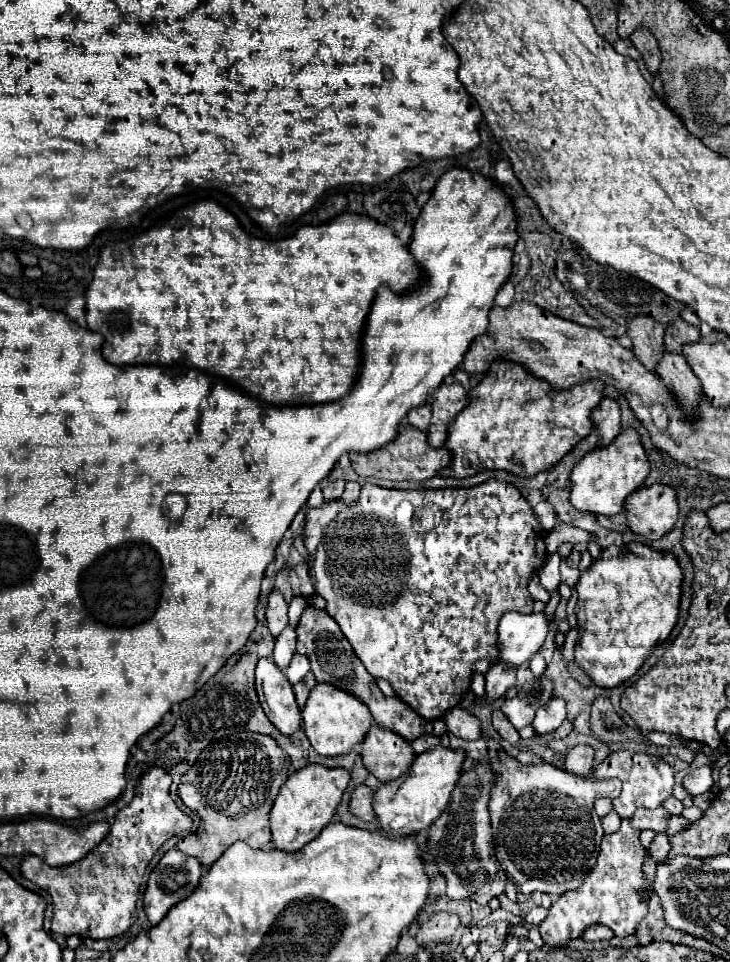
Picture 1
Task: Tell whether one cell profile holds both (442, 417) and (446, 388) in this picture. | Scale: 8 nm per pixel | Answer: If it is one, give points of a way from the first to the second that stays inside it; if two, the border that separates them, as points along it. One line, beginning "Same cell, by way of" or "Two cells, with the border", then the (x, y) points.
Same cell, by way of (440, 404)

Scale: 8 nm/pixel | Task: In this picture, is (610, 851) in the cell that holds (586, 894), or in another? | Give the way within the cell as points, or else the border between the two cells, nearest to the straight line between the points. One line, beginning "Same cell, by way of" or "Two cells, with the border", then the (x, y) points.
Same cell, by way of (586, 892)

